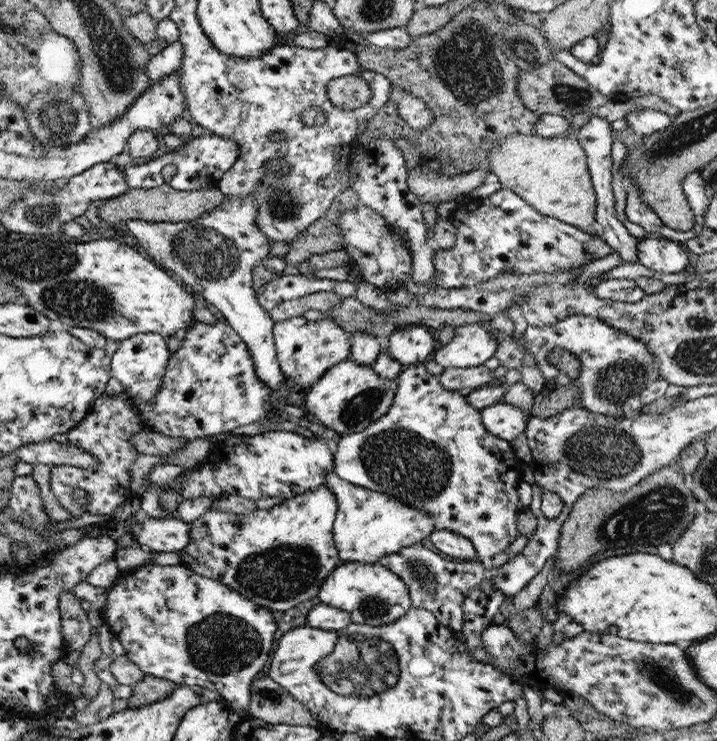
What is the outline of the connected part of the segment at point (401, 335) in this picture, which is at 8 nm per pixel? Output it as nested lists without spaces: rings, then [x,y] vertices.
[[[422,325],[408,326],[383,339],[387,353],[405,366],[422,364],[438,346],[437,334]]]

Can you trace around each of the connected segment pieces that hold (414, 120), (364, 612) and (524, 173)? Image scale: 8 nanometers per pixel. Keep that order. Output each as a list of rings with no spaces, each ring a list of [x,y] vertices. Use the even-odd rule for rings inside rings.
[[[391,87],[389,100],[398,106],[398,114],[411,128],[426,130],[432,124],[432,111],[422,99],[402,91],[402,88]]]
[[[341,562],[324,580],[318,596],[320,604],[334,607],[350,615],[351,622],[368,626],[384,626],[398,620],[411,608],[410,595],[398,575],[380,564]]]
[[[537,134],[508,136],[488,154],[486,168],[501,182],[502,188],[515,192],[540,214],[557,218],[590,235],[603,236],[604,230],[595,219],[597,198],[587,156],[574,135],[551,138],[538,138]]]

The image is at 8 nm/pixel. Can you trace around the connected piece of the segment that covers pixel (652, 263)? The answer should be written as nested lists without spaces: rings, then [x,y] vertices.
[[[649,234],[637,242],[639,263],[662,274],[676,274],[688,269],[690,260],[686,252],[683,244]]]

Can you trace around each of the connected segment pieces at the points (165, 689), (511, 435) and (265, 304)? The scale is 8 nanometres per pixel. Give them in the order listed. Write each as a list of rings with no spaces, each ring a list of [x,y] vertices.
[[[145,674],[136,684],[133,684],[133,693],[128,699],[128,708],[140,708],[140,706],[150,706],[154,702],[160,702],[168,698],[177,686],[171,680]]]
[[[496,403],[480,409],[481,421],[490,434],[512,441],[524,433],[532,414],[508,403]]]
[[[275,275],[267,283],[260,294],[257,295],[258,302],[264,310],[270,311],[281,302],[300,298],[315,292],[333,291],[341,297],[354,297],[357,289],[356,283],[347,280],[334,280],[331,278],[320,278],[311,275]]]

